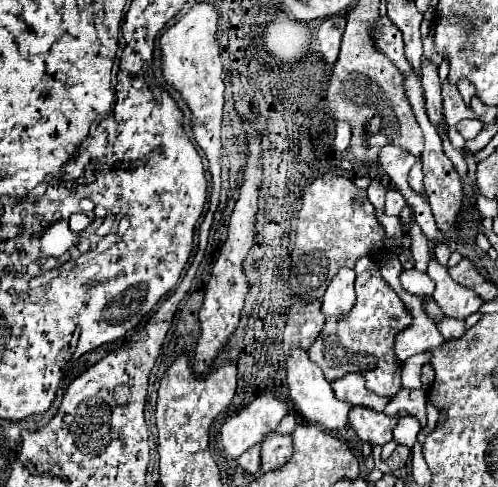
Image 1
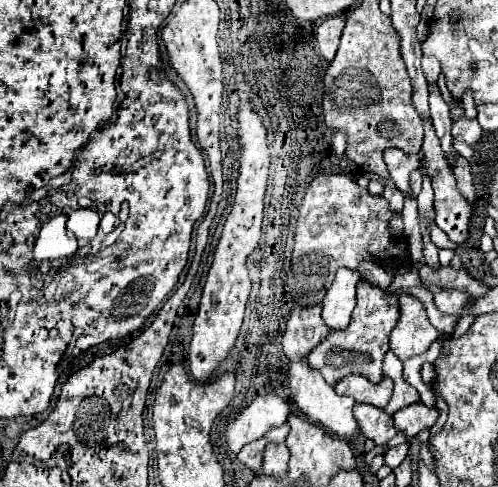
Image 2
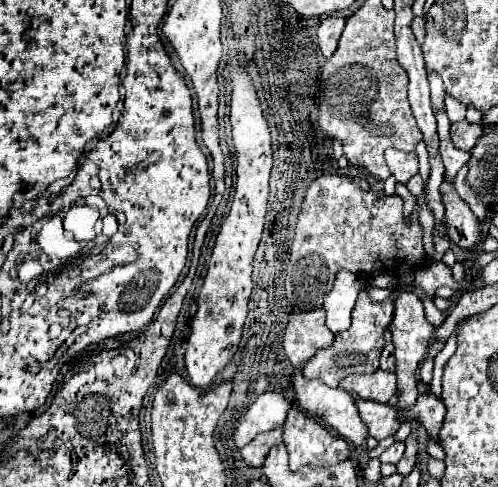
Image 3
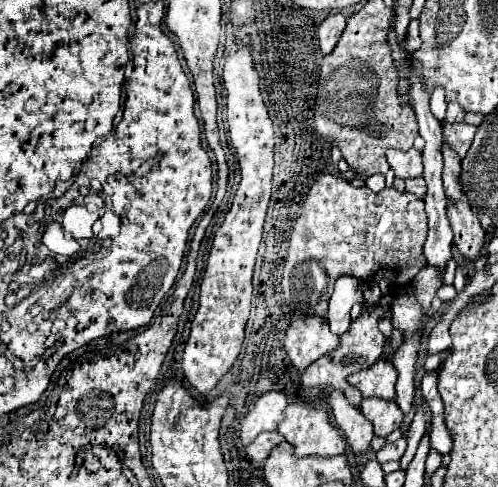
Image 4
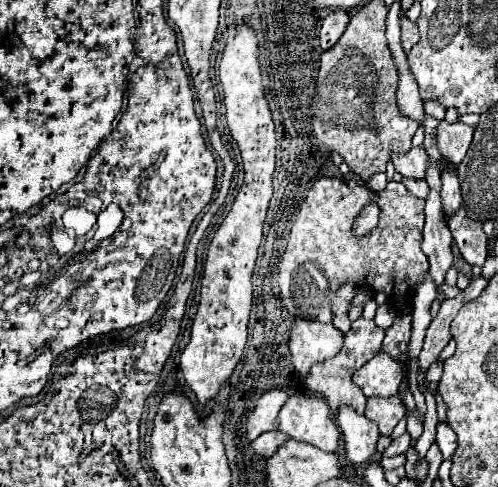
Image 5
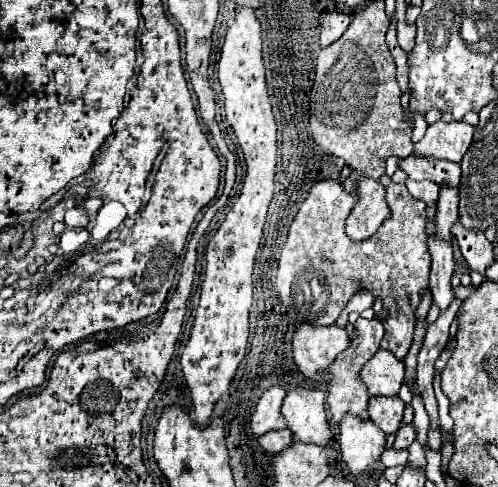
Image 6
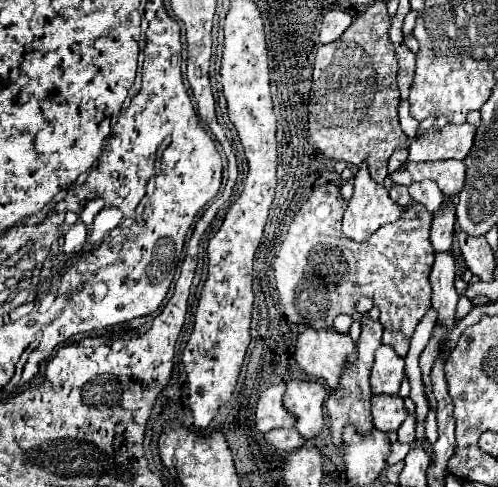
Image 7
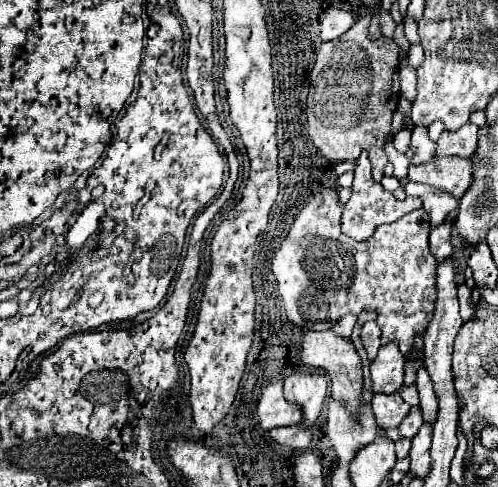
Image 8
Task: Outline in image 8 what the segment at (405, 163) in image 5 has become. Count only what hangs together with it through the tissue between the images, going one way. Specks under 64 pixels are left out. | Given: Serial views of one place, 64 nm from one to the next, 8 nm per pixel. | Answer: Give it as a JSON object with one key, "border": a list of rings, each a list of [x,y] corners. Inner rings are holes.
{"border":[[[432,158],[426,164],[410,166],[408,178],[422,184],[432,184],[432,188],[440,188],[452,194],[456,200],[464,196],[468,186],[472,184],[472,160],[470,158]]]}

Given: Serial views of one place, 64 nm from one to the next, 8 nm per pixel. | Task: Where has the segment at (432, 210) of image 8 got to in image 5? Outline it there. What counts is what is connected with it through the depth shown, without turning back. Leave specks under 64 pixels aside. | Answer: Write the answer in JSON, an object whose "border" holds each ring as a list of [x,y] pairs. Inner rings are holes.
{"border":[[[402,180],[402,182],[404,182],[404,186],[408,188],[410,194],[414,194],[414,196],[418,196],[418,198],[422,198],[422,200],[428,198],[430,186],[428,186],[426,180]]]}

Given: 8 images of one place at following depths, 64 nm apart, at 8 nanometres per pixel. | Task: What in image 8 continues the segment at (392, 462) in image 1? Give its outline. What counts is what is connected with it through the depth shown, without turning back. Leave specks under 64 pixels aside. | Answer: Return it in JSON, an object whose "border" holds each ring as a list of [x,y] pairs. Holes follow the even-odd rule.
{"border":[[[414,406],[414,408],[410,410],[410,414],[408,414],[408,416],[402,420],[402,424],[400,424],[400,436],[402,436],[402,438],[412,438],[412,436],[420,430],[422,422],[424,422],[424,418],[422,418],[422,408],[420,408],[420,406]]]}

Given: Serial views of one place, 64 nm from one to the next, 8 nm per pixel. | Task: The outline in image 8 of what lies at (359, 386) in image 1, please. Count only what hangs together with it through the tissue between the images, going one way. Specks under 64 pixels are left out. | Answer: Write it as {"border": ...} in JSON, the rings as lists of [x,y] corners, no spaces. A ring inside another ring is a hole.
{"border":[[[384,344],[378,350],[378,356],[370,362],[370,378],[374,384],[374,392],[398,392],[404,382],[404,364],[406,358],[400,352],[398,344]]]}

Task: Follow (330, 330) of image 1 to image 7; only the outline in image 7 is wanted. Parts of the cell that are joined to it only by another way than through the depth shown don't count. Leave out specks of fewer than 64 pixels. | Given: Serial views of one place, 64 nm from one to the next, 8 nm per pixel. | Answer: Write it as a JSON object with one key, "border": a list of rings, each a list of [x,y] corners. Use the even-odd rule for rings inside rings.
{"border":[[[362,318],[362,336],[360,336],[360,342],[356,346],[358,348],[358,356],[344,370],[344,374],[340,378],[340,388],[332,390],[330,396],[328,396],[326,408],[328,408],[328,418],[330,418],[330,434],[332,434],[334,446],[338,450],[342,450],[342,432],[344,432],[344,428],[348,424],[352,424],[358,432],[372,432],[372,428],[374,428],[372,414],[370,414],[372,392],[370,392],[368,376],[370,376],[370,370],[372,370],[372,364],[374,364],[374,352],[382,344],[380,340],[382,340],[380,322],[374,322],[370,318]]]}

